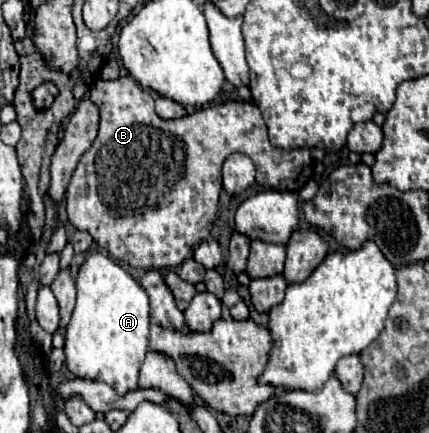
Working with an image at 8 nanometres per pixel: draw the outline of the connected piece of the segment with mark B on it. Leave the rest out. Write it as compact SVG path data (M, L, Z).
M119 77L119 79L113 79L113 81L97 81L93 87L91 87L91 101L99 107L101 111L101 125L99 125L99 135L97 139L93 141L93 145L83 153L83 157L79 159L79 165L71 177L71 183L67 187L67 193L65 193L65 201L67 201L67 215L69 215L69 221L71 225L75 225L77 229L81 231L87 231L95 243L101 247L101 249L107 249L111 253L111 257L123 261L123 263L129 263L131 267L137 267L137 269L169 269L169 267L177 267L181 265L181 261L185 261L187 257L191 257L193 249L209 237L213 225L215 225L215 219L217 219L217 203L219 203L219 197L213 197L213 201L209 201L209 171L217 171L221 169L223 161L227 155L235 153L235 151L241 151L245 155L251 157L253 165L255 165L255 181L257 185L265 187L265 189L275 189L275 191L299 191L307 179L311 179L313 175L313 161L311 161L311 153L309 149L295 149L295 151L283 151L283 149L277 149L269 143L267 139L267 129L265 129L265 121L261 117L261 111L255 103L243 103L243 101L227 101L223 105L213 105L213 107L205 107L205 109L199 109L191 115L185 115L177 121L165 121L161 117L157 117L155 109L153 109L153 99L151 99L151 93L149 91L143 91L143 87L131 77Z

